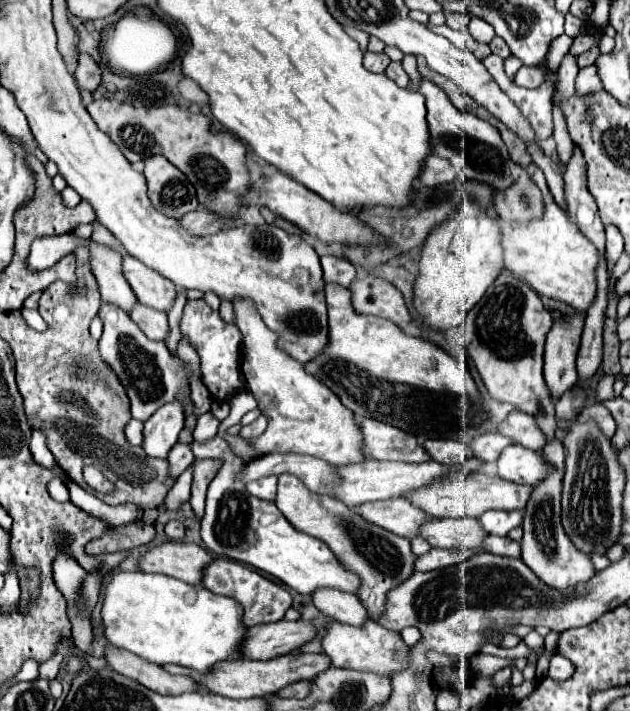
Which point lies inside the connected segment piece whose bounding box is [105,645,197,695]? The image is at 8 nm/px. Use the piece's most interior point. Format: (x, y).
(154, 677)

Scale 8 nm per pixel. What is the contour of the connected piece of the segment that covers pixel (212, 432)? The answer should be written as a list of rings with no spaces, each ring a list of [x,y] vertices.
[[[213,413],[199,415],[199,417],[197,417],[195,431],[193,431],[195,441],[205,441],[205,439],[215,437],[215,435],[217,435],[217,431],[219,431],[219,423],[221,423],[221,421],[219,421]]]

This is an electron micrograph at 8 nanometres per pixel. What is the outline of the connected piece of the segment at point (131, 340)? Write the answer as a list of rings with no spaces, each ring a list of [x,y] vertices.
[[[101,303],[99,317],[103,321],[103,337],[99,339],[101,359],[115,371],[129,397],[131,415],[139,421],[147,421],[163,403],[173,401],[179,389],[185,389],[185,377],[181,361],[175,359],[163,341],[151,341],[147,335],[129,319],[129,315],[111,305]]]

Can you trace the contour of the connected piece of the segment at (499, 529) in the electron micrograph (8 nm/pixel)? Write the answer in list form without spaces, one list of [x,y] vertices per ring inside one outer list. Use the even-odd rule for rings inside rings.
[[[487,511],[479,517],[483,529],[489,535],[507,535],[513,527],[521,525],[523,521],[523,511]]]

